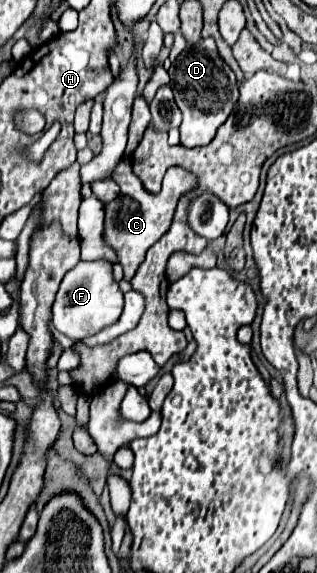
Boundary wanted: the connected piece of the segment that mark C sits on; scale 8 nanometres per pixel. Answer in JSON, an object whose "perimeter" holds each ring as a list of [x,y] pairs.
{"perimeter":[[[123,159],[115,167],[111,179],[117,181],[117,185],[121,187],[121,193],[119,193],[117,199],[113,199],[111,203],[107,203],[105,241],[115,249],[117,257],[119,257],[119,263],[123,265],[123,271],[125,271],[125,281],[131,281],[133,275],[137,273],[139,265],[143,263],[147,249],[155,241],[159,241],[163,237],[163,233],[167,233],[167,229],[171,227],[171,221],[173,221],[173,215],[175,215],[179,199],[185,193],[189,193],[189,191],[193,191],[197,187],[197,177],[193,173],[185,171],[185,169],[171,167],[165,173],[161,191],[159,193],[149,193],[141,185],[139,177],[135,177],[131,173],[131,163],[127,159]]]}

